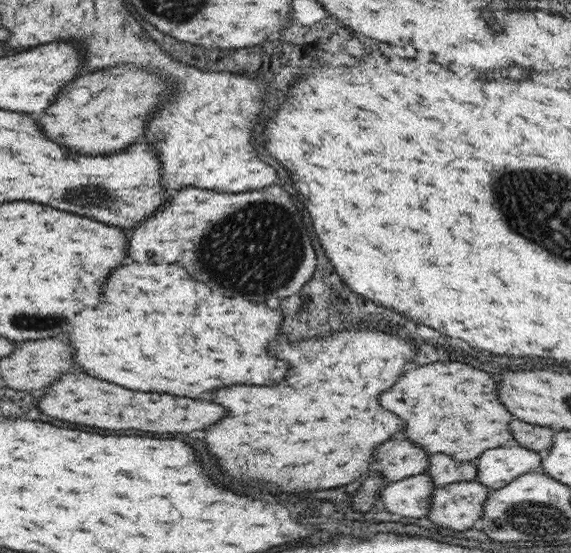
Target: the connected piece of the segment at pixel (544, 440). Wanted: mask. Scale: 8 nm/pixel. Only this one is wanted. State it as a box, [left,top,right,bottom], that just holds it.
[509,420,554,453]

